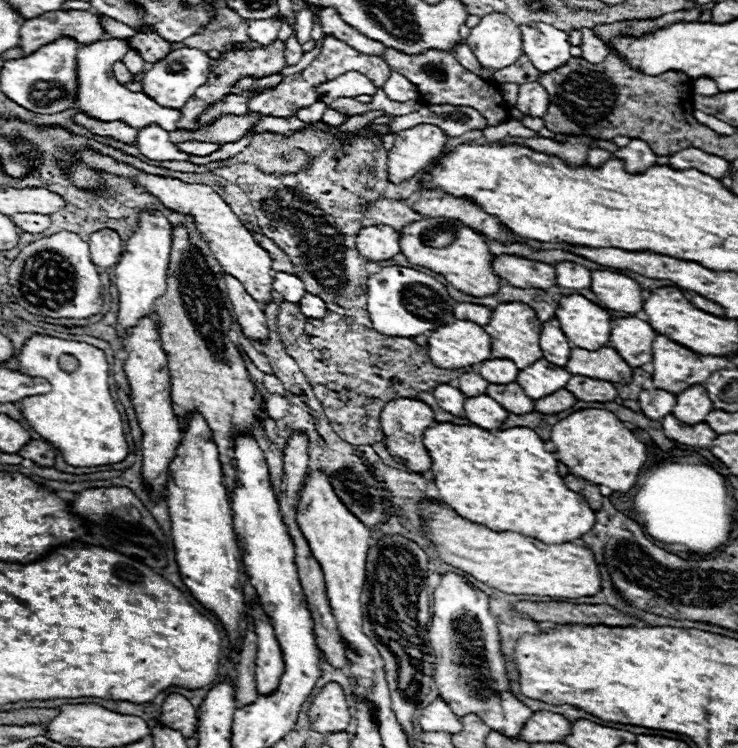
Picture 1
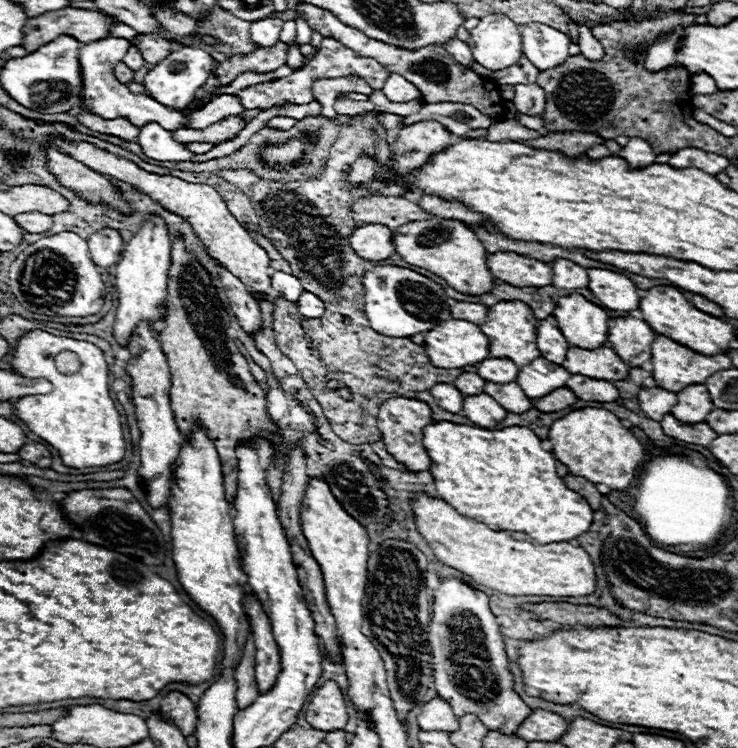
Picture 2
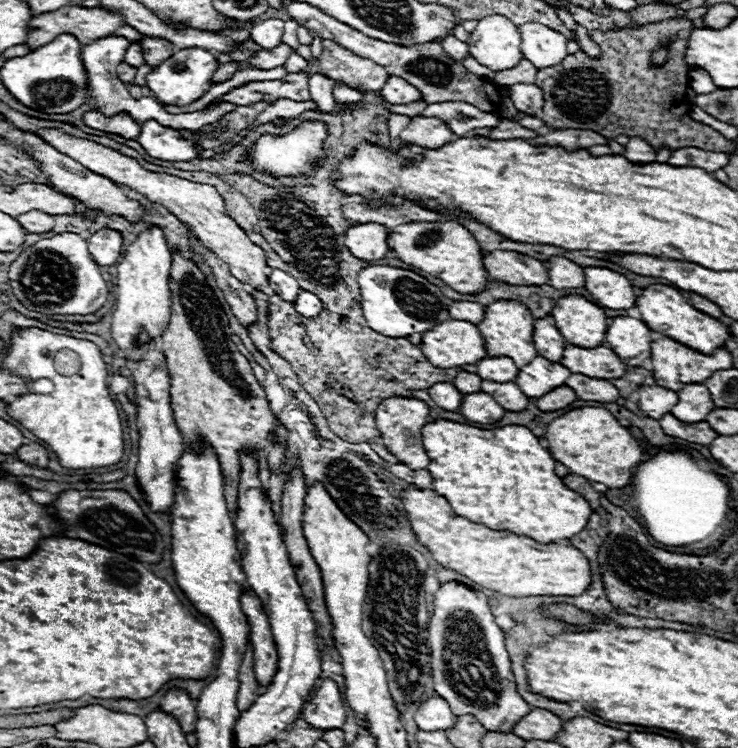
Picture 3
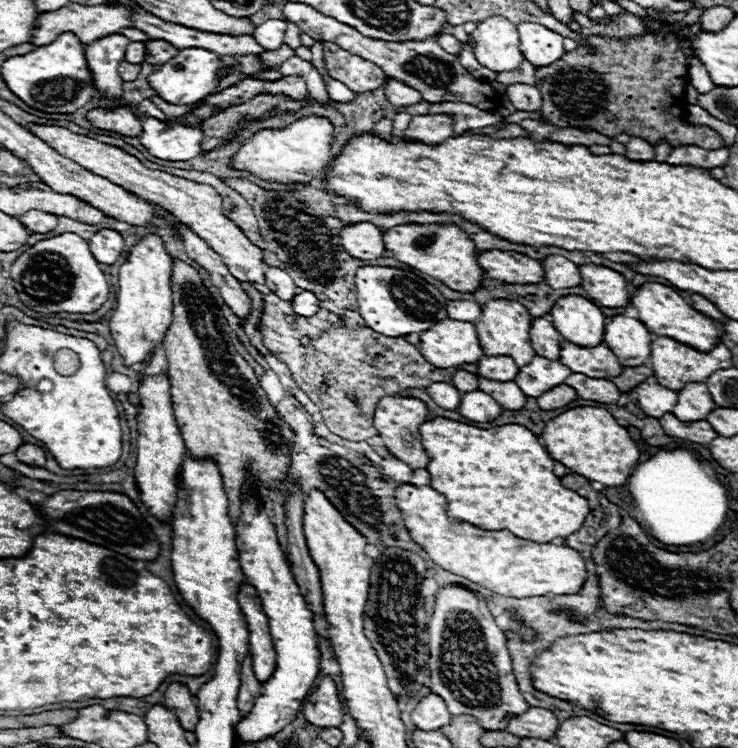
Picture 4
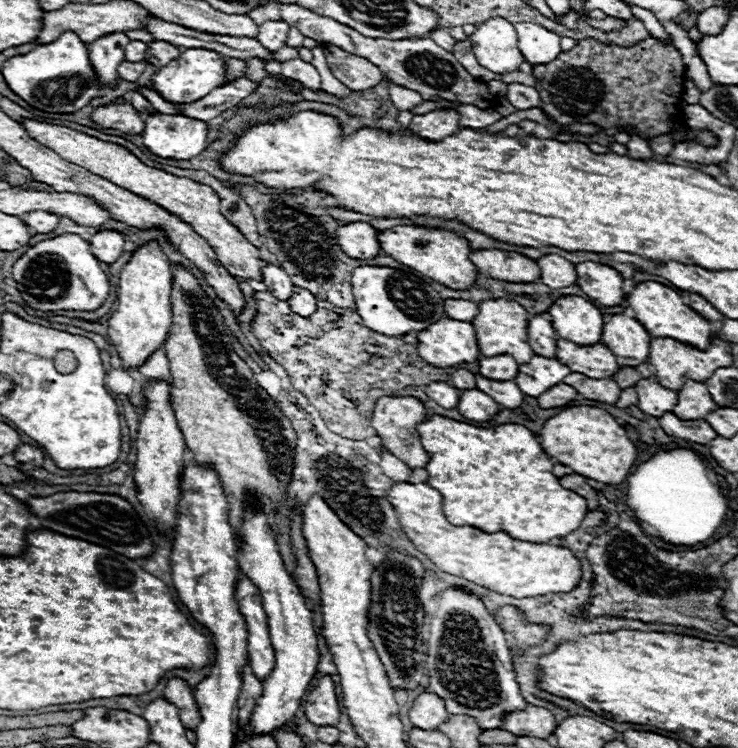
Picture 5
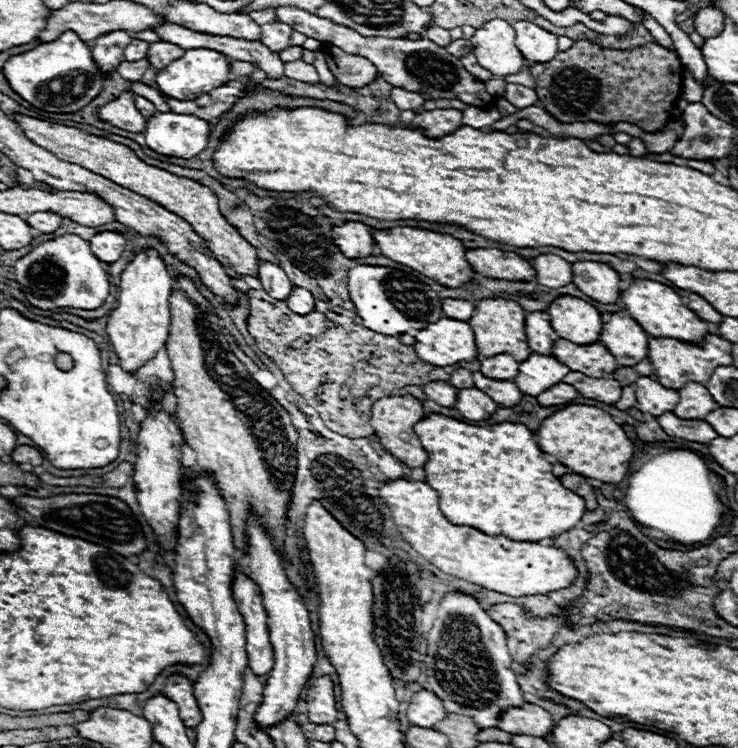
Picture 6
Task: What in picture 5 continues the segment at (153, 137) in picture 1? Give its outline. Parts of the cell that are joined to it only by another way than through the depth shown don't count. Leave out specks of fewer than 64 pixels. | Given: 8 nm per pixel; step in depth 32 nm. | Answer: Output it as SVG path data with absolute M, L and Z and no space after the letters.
M148 116L142 138L154 156L190 160L204 150L206 124L186 116Z

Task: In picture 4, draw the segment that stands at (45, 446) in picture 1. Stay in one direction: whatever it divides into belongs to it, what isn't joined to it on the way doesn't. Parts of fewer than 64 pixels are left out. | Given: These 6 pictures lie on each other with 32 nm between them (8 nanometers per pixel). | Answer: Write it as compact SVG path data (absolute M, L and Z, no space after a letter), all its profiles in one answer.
M22 444L16 450L16 458L20 462L24 462L24 464L44 468L44 464L46 464L46 450L40 448L40 446L36 446L36 444Z

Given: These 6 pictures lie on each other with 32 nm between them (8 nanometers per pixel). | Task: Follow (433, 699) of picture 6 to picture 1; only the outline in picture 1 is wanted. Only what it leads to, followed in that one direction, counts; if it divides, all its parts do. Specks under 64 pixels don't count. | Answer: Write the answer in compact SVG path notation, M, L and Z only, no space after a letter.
M436 700L430 706L426 706L424 712L418 716L418 724L426 732L462 732L460 718L450 710L450 706L444 700Z

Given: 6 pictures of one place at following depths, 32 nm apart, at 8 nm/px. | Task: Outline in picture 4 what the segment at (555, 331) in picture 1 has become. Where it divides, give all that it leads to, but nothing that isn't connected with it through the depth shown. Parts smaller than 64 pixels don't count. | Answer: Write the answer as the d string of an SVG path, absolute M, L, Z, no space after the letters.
M534 318L532 330L530 330L530 342L538 356L544 356L548 360L560 360L560 342L562 336L558 336L558 330L550 320Z

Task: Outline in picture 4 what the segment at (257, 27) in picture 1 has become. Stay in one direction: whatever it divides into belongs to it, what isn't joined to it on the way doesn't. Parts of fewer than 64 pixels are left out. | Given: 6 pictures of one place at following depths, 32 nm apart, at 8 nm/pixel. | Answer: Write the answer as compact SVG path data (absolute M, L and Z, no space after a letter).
M266 20L254 28L254 40L262 44L266 50L274 50L284 44L284 32L286 32L286 22L284 20Z

